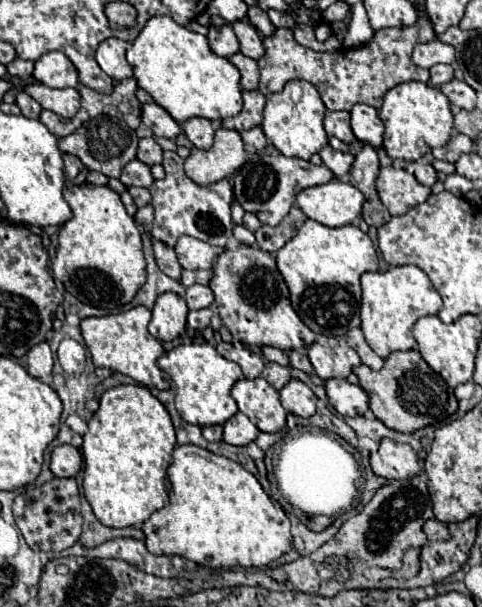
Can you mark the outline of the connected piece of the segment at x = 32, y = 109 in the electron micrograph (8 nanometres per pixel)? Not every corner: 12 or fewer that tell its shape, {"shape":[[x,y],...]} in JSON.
{"shape":[[26,92],[16,94],[16,104],[26,118],[40,118],[42,106]]}

